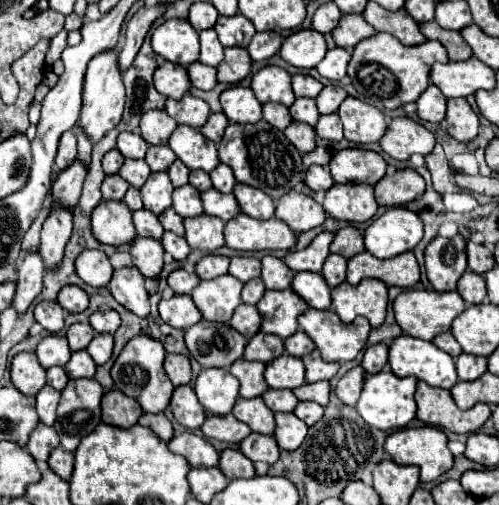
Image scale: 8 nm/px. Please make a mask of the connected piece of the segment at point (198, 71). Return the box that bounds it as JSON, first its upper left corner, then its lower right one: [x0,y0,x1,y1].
[188,62,216,90]

